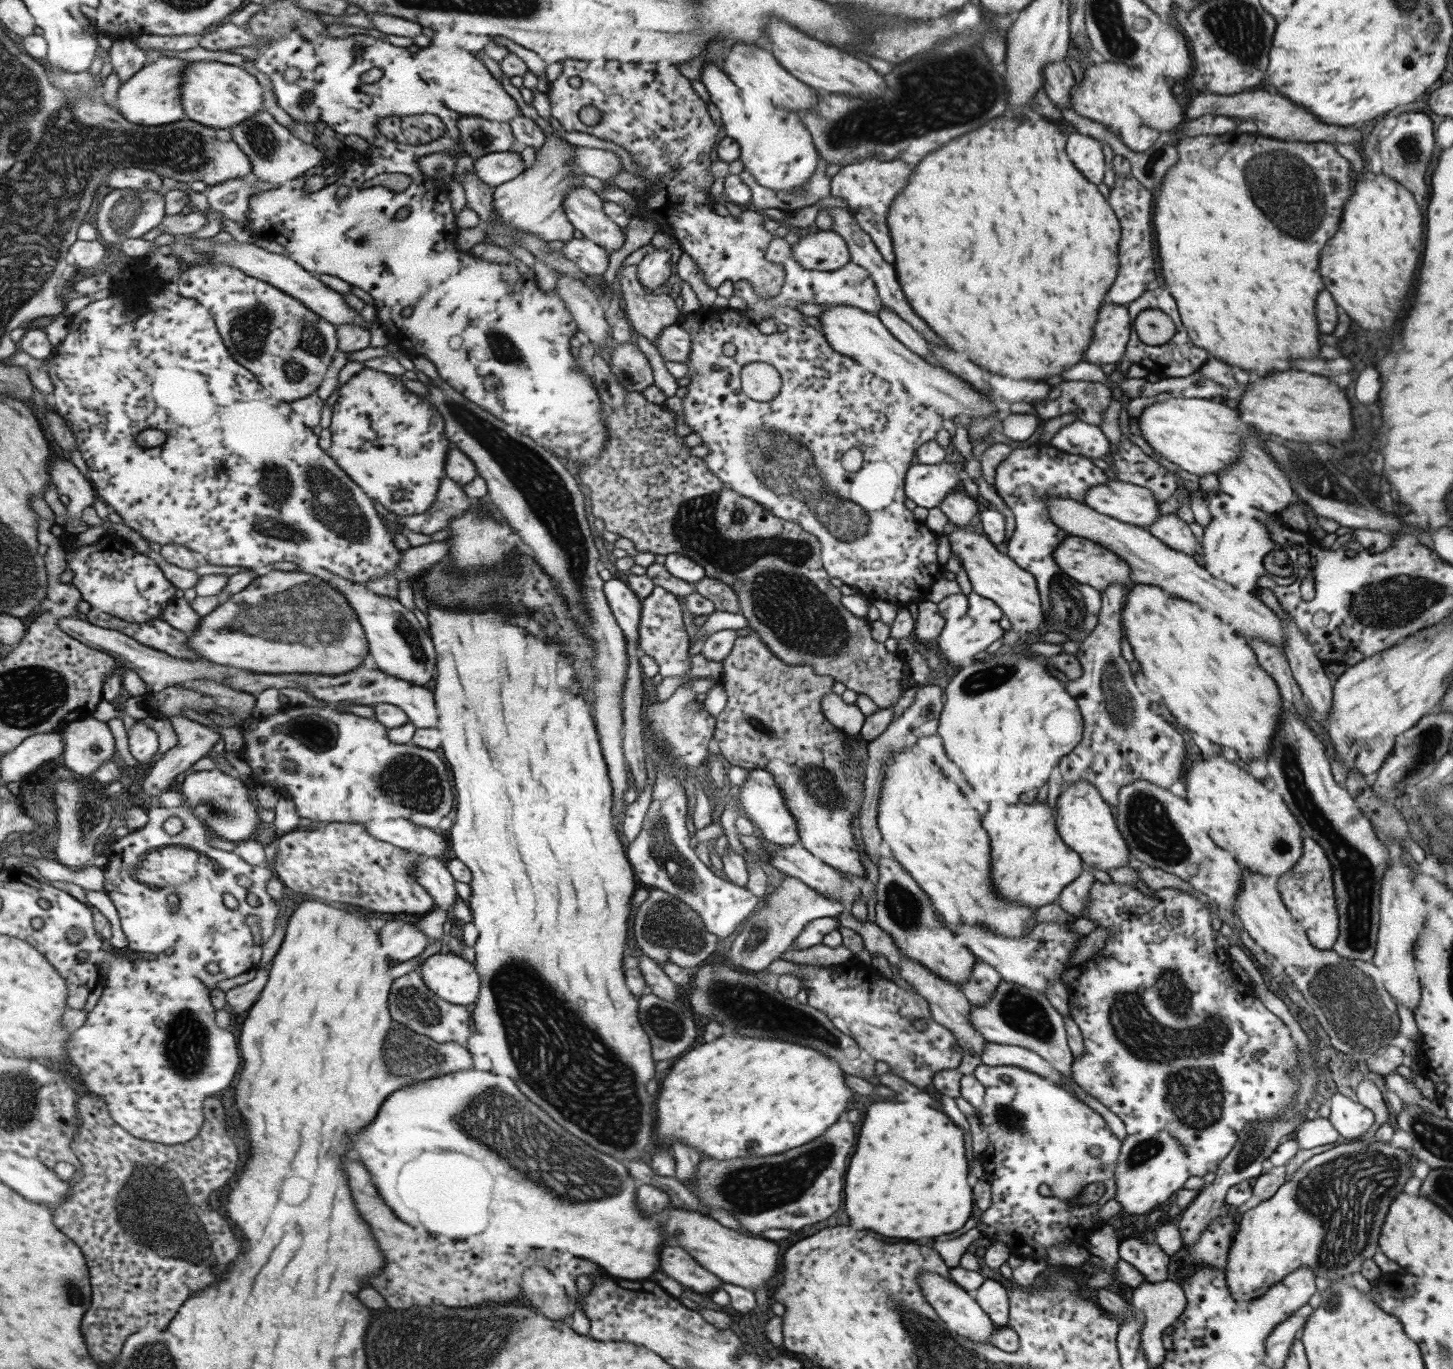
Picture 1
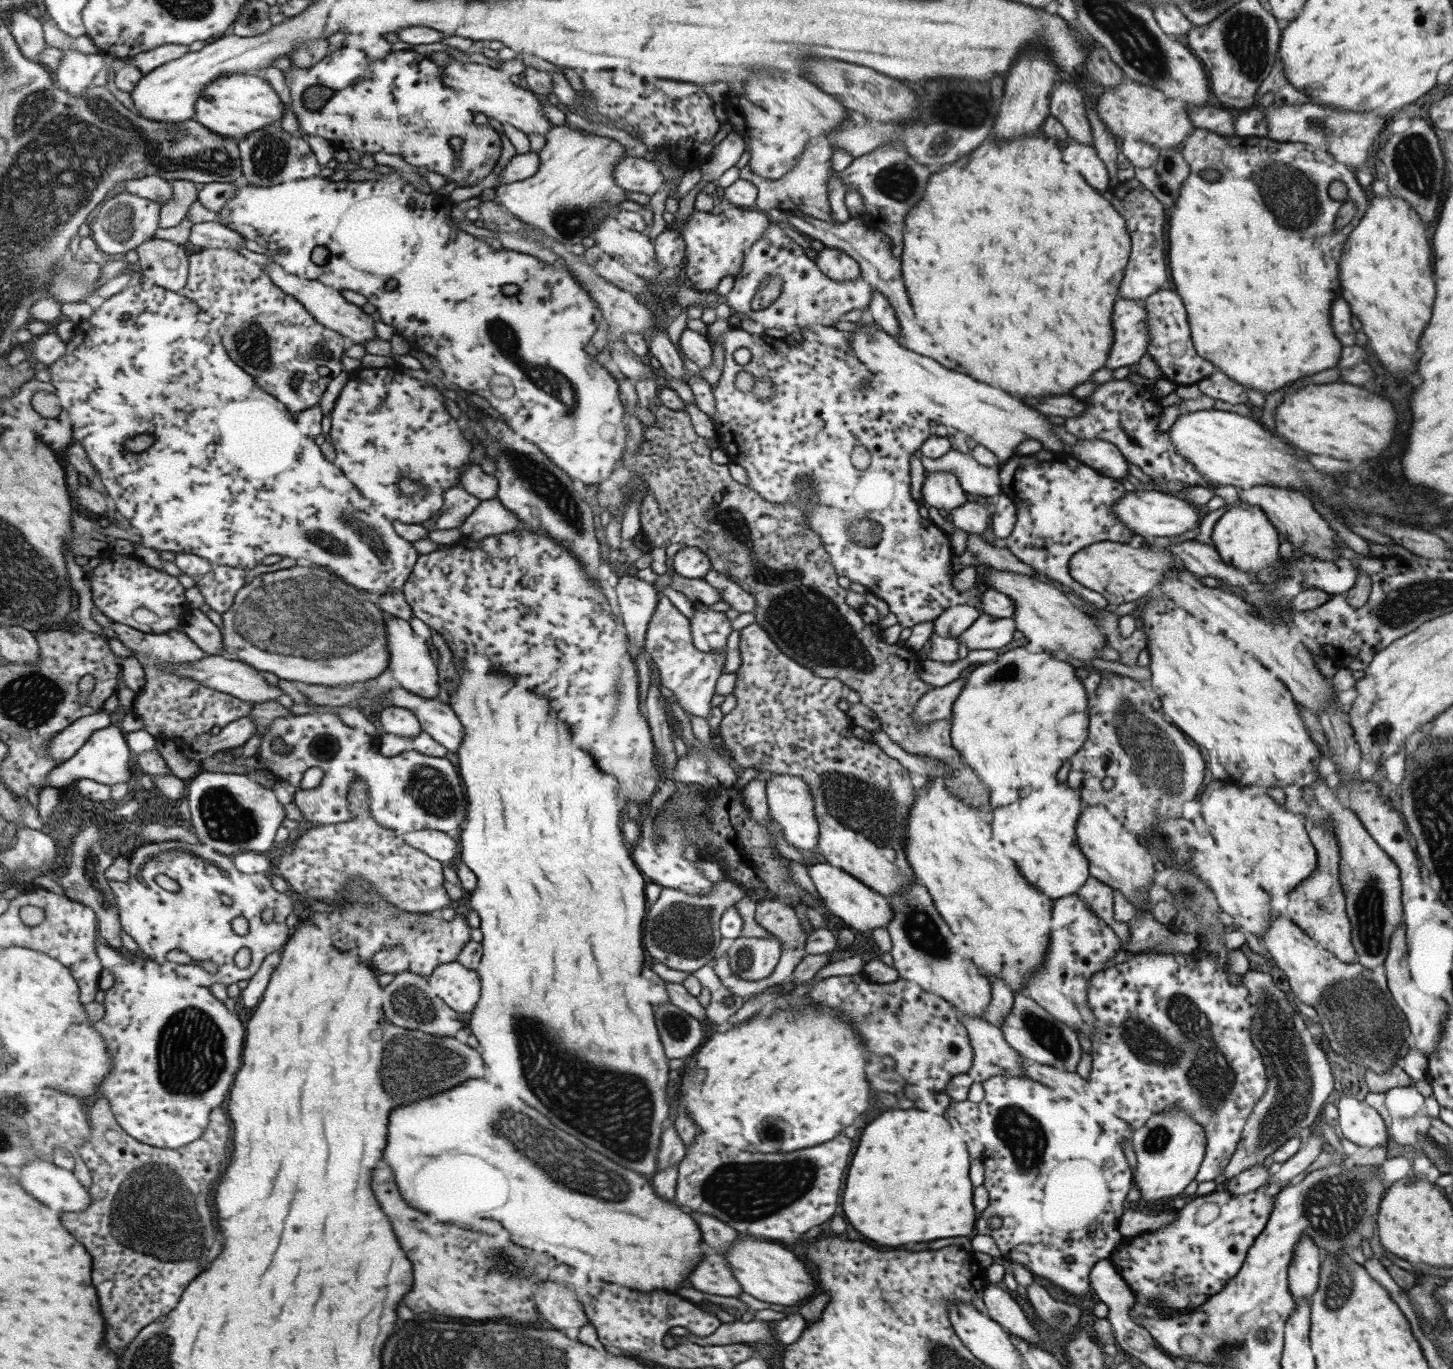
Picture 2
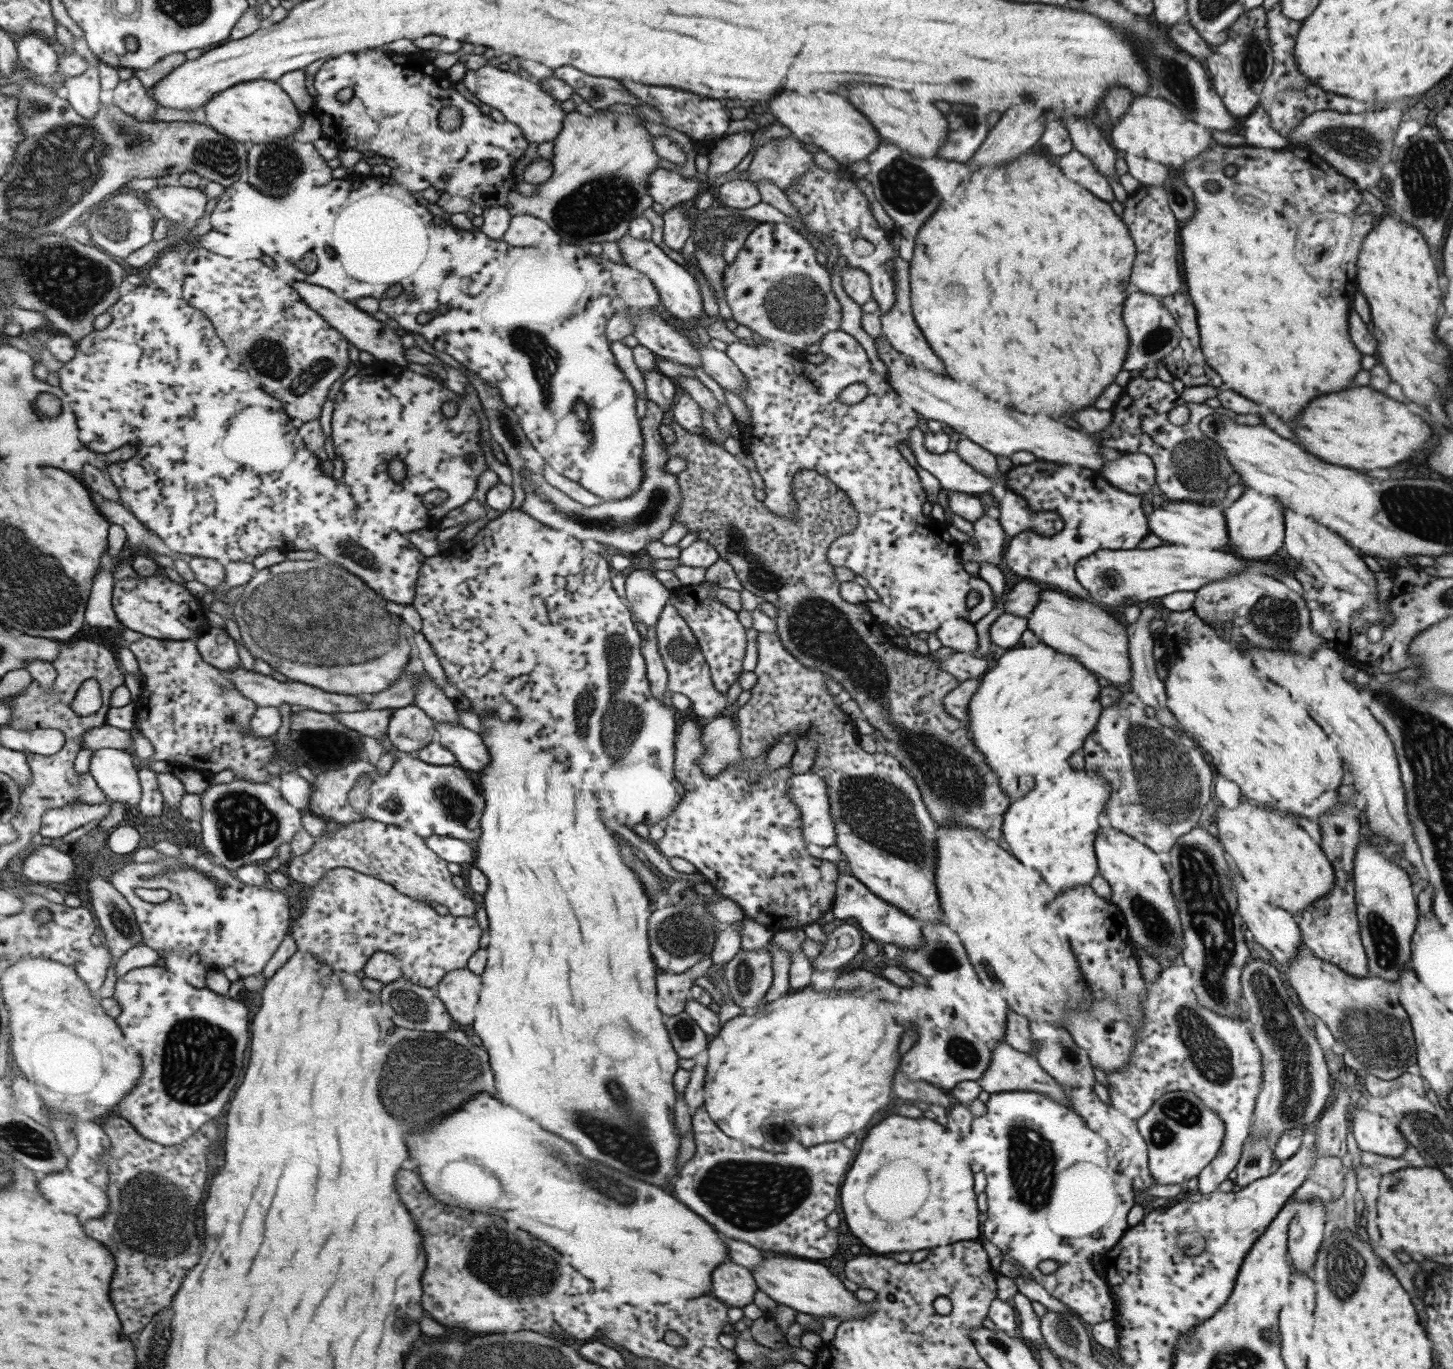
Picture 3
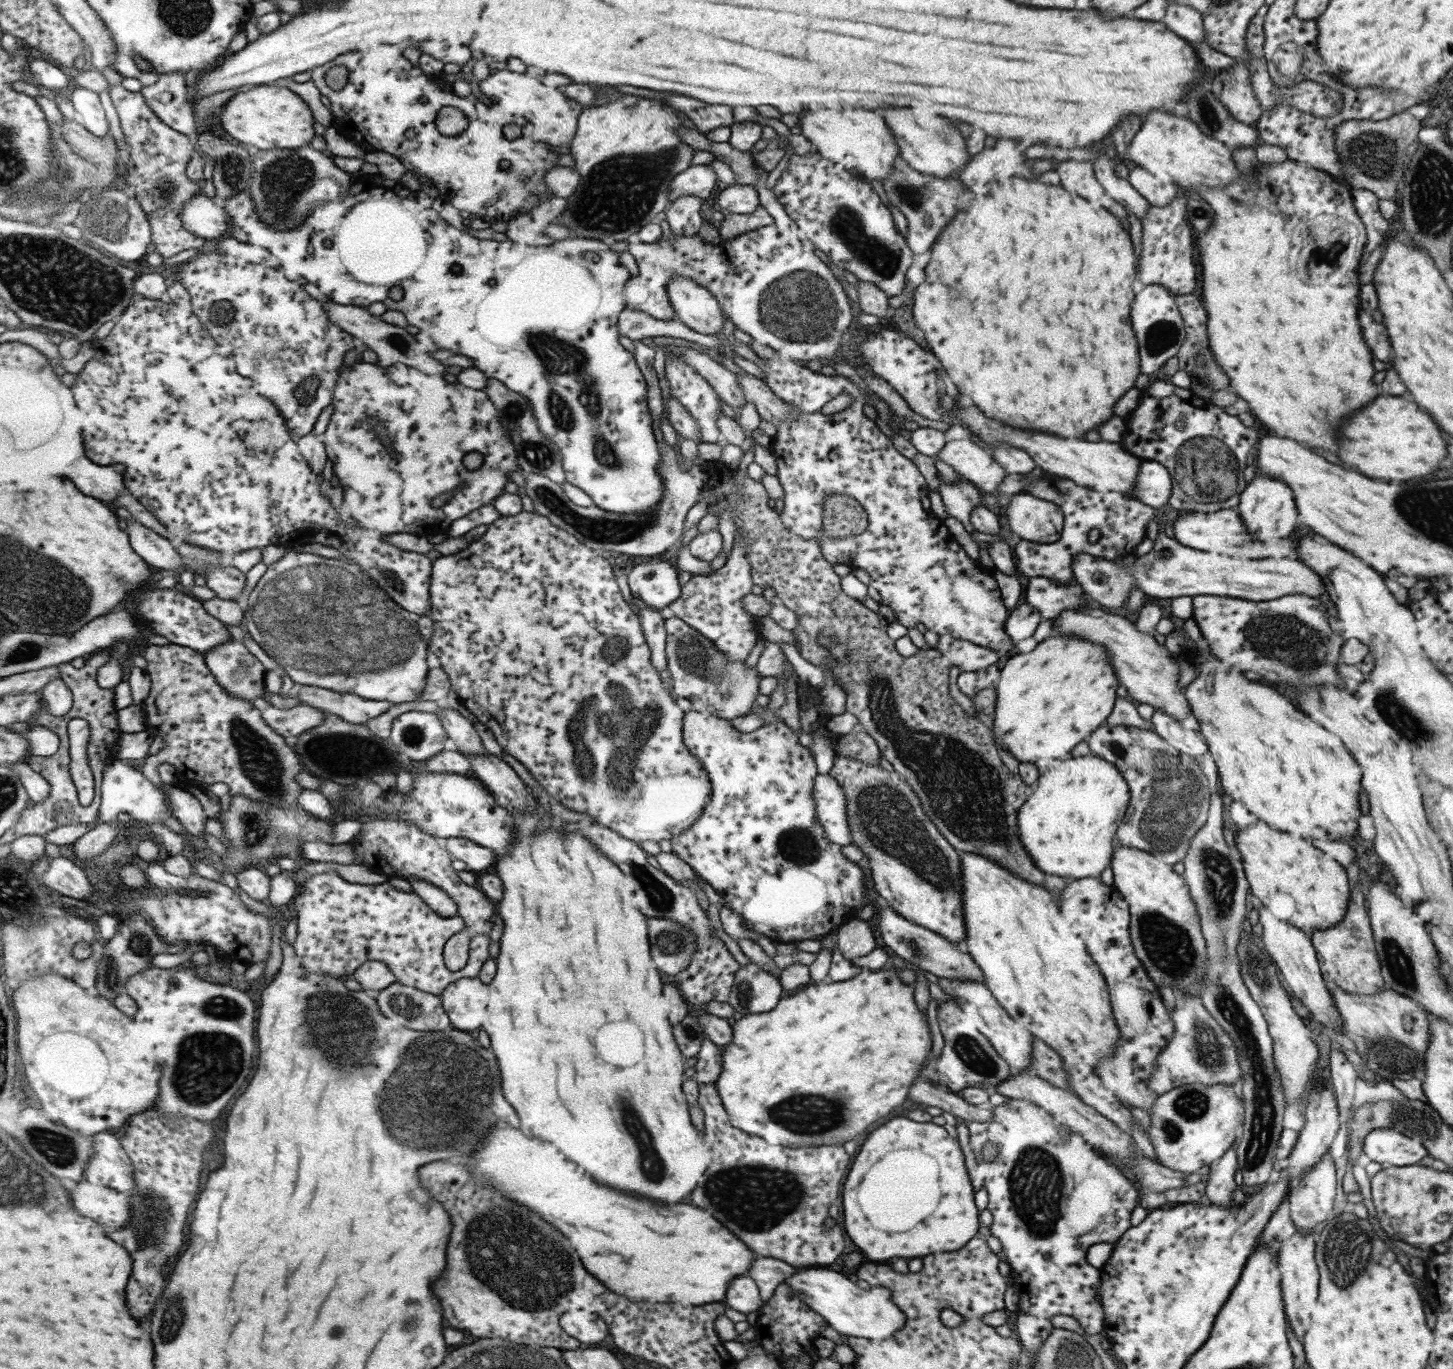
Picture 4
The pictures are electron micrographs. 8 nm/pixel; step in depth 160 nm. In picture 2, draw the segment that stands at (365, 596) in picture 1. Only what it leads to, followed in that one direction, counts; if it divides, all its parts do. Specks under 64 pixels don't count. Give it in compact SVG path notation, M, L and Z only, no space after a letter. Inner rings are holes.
M385 611L385 621L387 621L387 637L389 637L388 651L392 653L392 660L386 668L397 680L399 686L410 690L413 694L429 700L438 700L439 690L439 672L437 672L437 663L431 658L429 646L419 636L413 632L411 624L404 618L399 618L390 612Z

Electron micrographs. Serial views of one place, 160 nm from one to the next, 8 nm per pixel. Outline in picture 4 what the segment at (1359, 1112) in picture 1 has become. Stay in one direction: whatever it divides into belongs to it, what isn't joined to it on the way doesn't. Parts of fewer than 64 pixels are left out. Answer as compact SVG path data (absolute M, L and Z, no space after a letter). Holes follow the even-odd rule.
M1374 1128L1363 1139L1362 1151L1369 1160L1382 1165L1415 1165L1427 1151L1417 1140L1392 1128Z

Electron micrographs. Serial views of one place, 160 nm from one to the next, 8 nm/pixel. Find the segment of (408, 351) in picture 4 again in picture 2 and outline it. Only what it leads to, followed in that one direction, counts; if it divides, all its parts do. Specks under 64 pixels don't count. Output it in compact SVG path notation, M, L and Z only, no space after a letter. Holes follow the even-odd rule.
M269 263L264 269L276 285L283 289L283 292L295 296L321 324L340 332L349 343L364 345L365 341L377 339L375 320L363 308L349 301L340 290L318 280L307 280L293 273L288 273L282 264Z

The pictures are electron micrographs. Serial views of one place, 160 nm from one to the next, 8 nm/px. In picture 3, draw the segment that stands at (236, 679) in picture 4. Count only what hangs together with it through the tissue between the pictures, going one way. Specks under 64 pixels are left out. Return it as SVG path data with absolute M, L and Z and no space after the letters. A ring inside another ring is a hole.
M209 628L195 640L200 653L209 664L221 669L223 673L240 669L239 650L235 646L235 640L227 634L225 629Z

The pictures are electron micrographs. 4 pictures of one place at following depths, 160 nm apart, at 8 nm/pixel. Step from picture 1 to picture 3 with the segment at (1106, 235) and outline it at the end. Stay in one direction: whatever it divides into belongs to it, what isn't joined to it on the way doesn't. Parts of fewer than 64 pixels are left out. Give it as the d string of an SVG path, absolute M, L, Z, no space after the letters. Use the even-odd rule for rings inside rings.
M1021 154L1017 160L997 168L977 168L969 174L969 184L961 182L949 196L945 196L937 212L933 212L925 224L917 230L911 260L908 262L908 284L910 287L910 309L915 324L922 332L930 349L938 356L948 377L967 382L977 392L991 400L1007 404L1019 412L1043 414L1059 418L1075 410L1091 406L1101 390L1113 382L1113 376L1121 370L1127 350L1127 330L1121 320L1121 304L1125 300L1125 286L1129 270L1135 258L1133 239L1125 223L1109 208L1108 202L1101 202L1091 192L1067 180L1055 164L1049 164L1045 156Z

